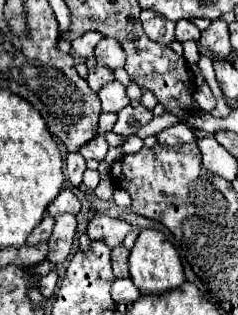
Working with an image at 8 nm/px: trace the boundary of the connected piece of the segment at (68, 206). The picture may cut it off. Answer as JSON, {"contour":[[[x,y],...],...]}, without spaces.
{"contour":[[[63,188],[63,190],[59,192],[59,196],[49,204],[47,212],[49,212],[51,216],[59,216],[59,214],[65,214],[65,212],[79,214],[79,208],[81,208],[81,202],[79,202],[79,198],[75,196],[75,192],[69,190],[69,188]]]}

